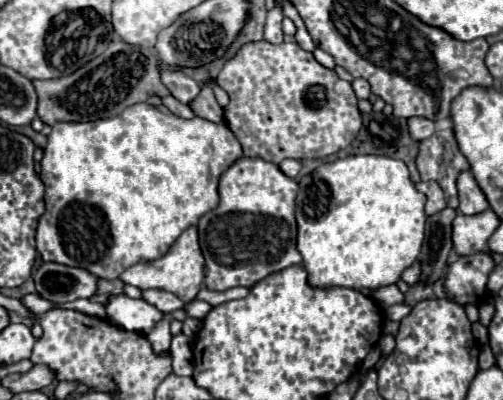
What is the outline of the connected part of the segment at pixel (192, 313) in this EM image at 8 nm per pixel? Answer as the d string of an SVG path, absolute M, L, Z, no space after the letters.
M194 299L194 301L190 301L190 303L184 303L186 315L188 315L188 317L194 317L194 319L204 319L210 309L212 309L212 307L210 307L206 301L200 301L200 299Z

